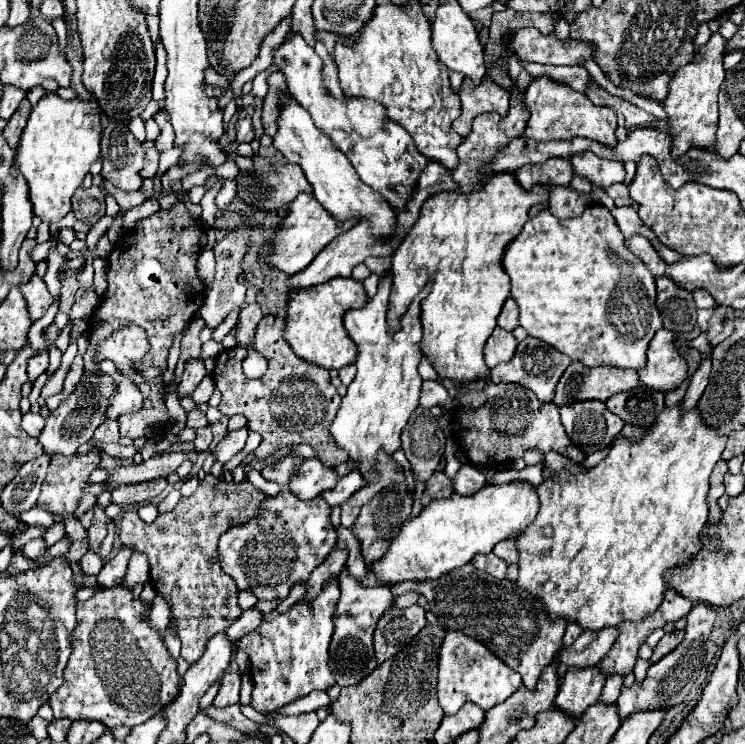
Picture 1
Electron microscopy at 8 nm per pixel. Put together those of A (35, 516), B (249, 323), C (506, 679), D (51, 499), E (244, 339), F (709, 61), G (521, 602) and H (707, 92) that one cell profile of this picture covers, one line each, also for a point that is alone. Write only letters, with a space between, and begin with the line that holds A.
A
B E
C
D
F H
G

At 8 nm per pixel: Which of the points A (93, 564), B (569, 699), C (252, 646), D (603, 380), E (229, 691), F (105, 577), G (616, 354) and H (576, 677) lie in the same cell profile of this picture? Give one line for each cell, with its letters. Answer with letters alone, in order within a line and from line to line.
A
B H
C
D
E
F
G

